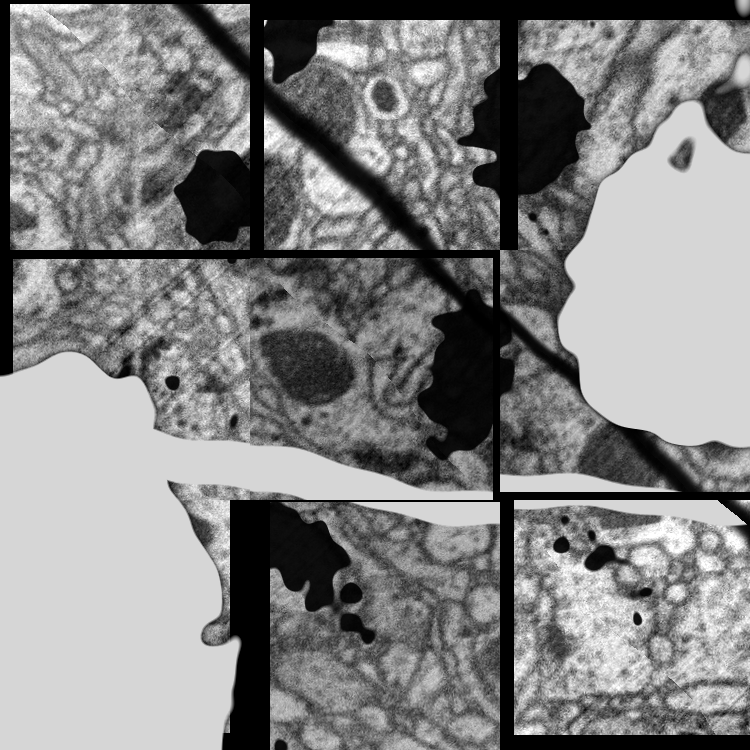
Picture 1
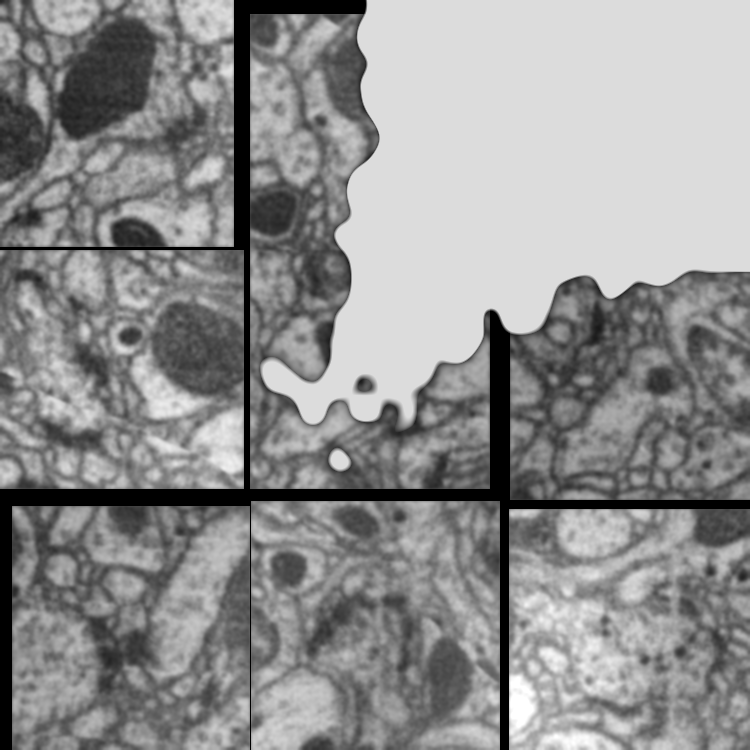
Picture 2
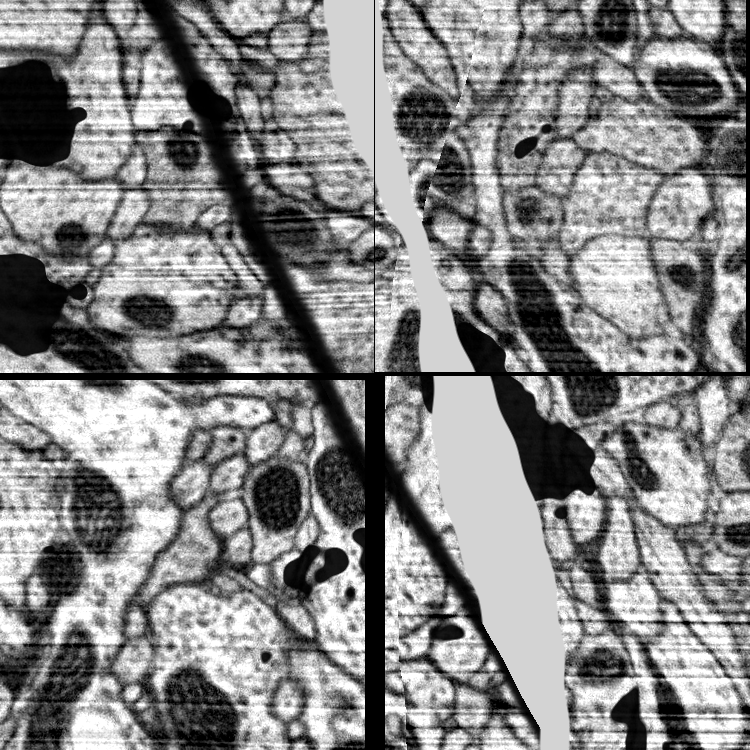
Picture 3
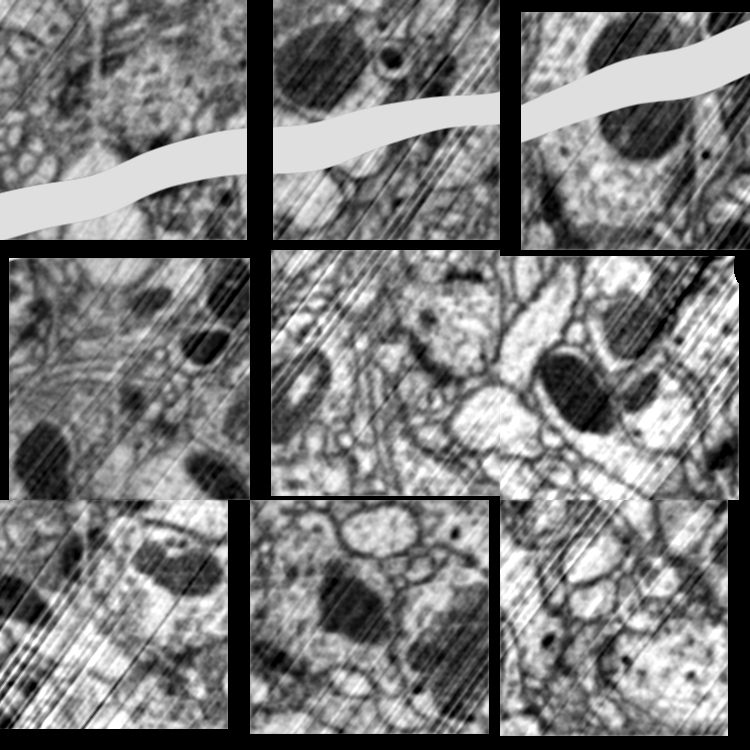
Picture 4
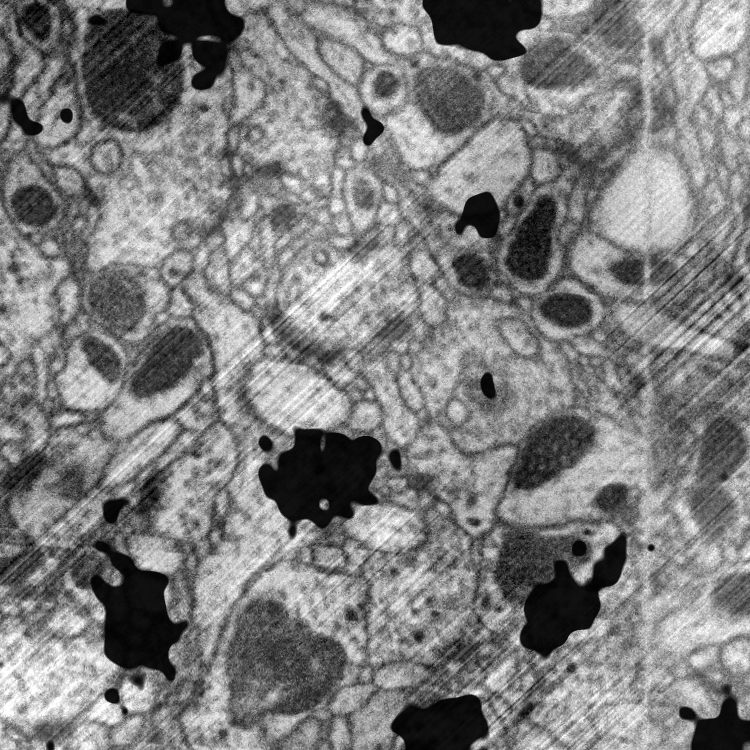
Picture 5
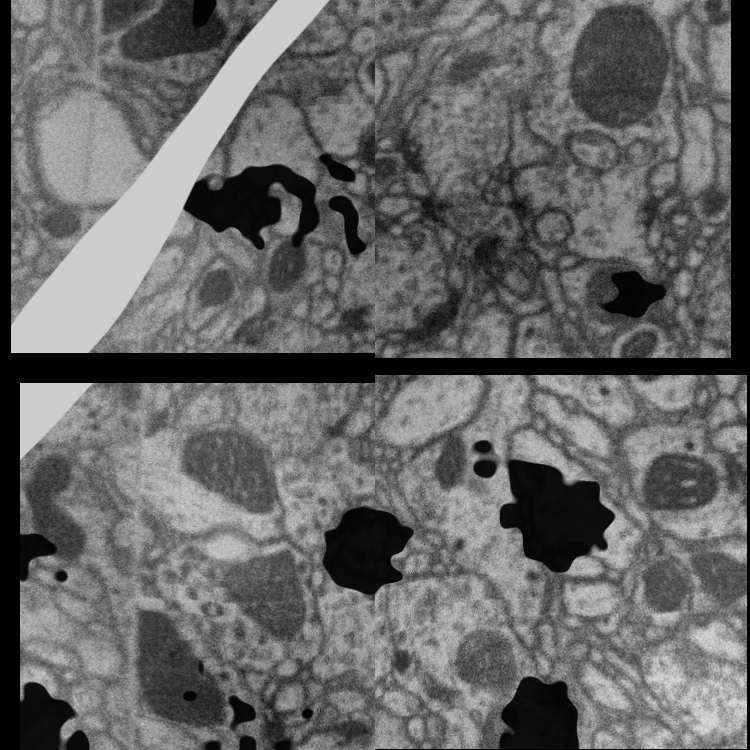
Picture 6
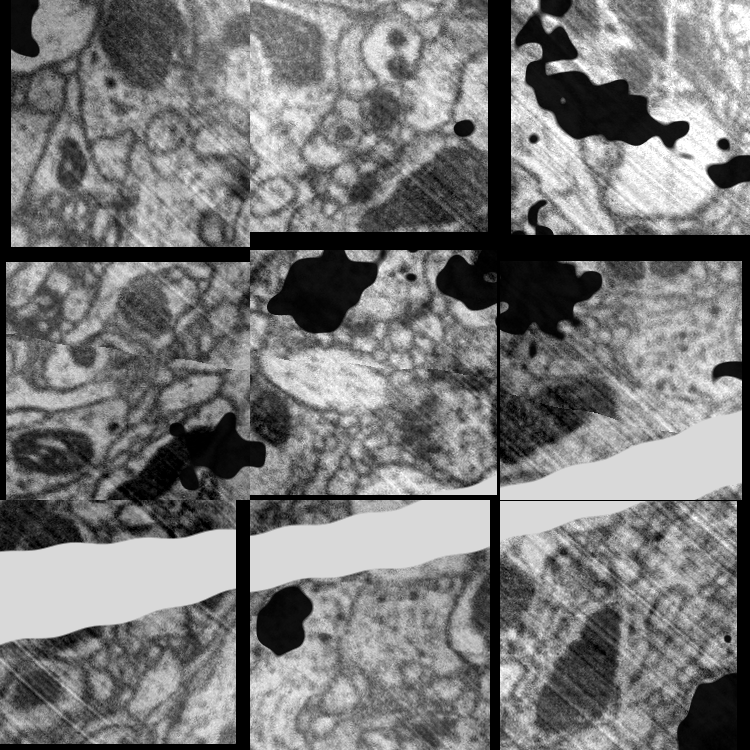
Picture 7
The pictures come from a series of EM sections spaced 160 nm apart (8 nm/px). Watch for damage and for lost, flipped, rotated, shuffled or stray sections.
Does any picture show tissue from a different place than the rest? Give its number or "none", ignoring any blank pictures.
3

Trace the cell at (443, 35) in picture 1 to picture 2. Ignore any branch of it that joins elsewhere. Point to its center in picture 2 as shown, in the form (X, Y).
(83, 274)

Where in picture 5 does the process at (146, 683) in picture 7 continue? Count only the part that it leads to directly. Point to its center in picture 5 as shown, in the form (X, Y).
(137, 695)

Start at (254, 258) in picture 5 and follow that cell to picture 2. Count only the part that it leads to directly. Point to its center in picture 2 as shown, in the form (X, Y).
(7, 472)

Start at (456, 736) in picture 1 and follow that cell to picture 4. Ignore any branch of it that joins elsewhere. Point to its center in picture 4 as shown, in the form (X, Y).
(398, 711)

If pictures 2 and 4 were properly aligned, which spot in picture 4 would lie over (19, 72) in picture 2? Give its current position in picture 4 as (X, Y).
(440, 595)

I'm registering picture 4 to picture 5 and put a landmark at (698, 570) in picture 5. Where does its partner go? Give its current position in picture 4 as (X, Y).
(32, 562)

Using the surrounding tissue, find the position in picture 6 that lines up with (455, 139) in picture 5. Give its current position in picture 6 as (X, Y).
(317, 127)

